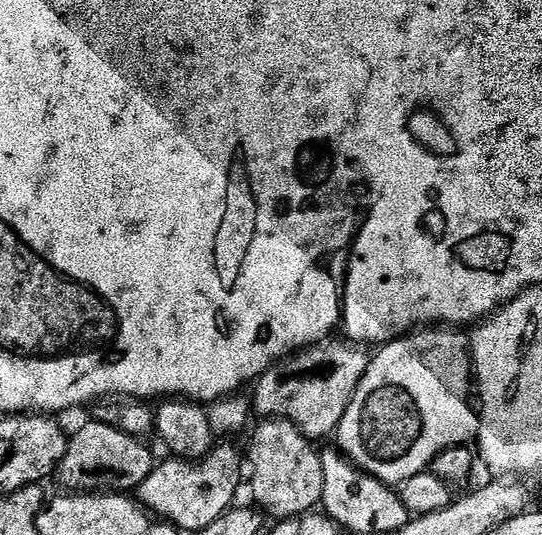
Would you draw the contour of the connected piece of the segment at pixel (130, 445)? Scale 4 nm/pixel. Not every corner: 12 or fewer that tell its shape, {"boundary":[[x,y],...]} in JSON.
{"boundary":[[96,420],[70,437],[65,492],[133,492],[155,459]]}

